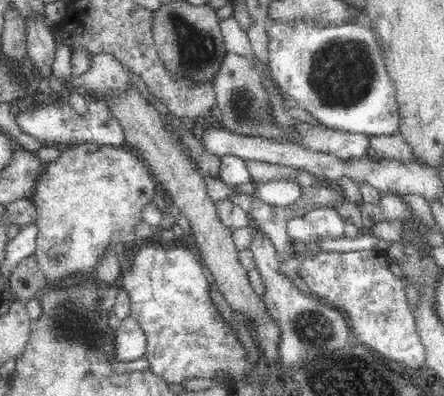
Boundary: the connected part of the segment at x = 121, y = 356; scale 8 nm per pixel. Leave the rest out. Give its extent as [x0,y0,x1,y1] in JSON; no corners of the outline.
[115,316,147,362]

